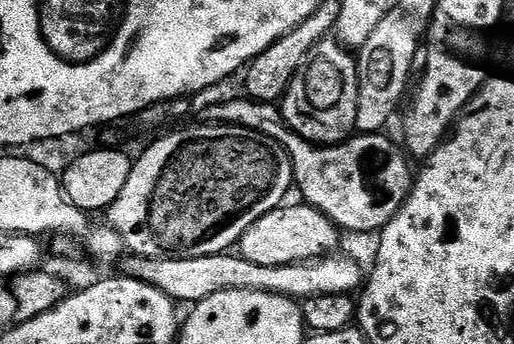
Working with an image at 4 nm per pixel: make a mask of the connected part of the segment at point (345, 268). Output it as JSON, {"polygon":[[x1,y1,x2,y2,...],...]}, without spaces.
{"polygon":[[222,253,207,257,187,257,186,259,152,259,130,254,122,258,120,269,131,279,138,279,163,293,167,293,178,304,192,305,211,297,211,293,223,293,227,289,251,289,266,291,276,295,288,295,290,299,304,301,316,295,356,292,364,282,365,275,357,262,335,253,320,259,308,259,305,263,291,265,255,265,239,253]]}

